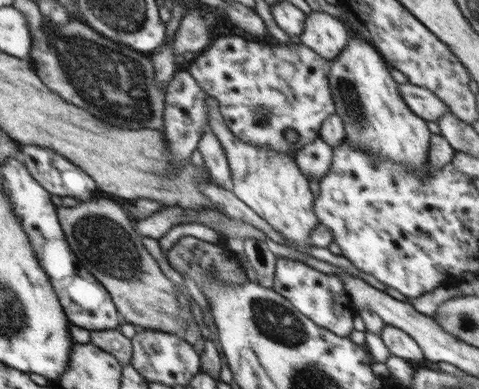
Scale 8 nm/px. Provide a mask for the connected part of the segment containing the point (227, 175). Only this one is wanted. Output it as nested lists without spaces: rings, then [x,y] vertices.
[[[207,131],[199,140],[197,149],[204,158],[212,182],[224,189],[229,188],[232,182],[231,171],[226,152],[219,142],[219,136]]]

